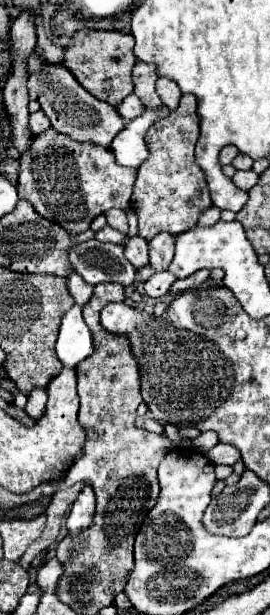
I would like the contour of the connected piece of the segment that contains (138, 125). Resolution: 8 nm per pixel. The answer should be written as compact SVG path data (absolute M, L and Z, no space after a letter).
M165 105L159 108L146 108L138 118L128 122L126 128L112 142L112 152L116 154L116 160L122 166L138 168L148 158L148 146L146 146L148 128L169 113L170 110Z

